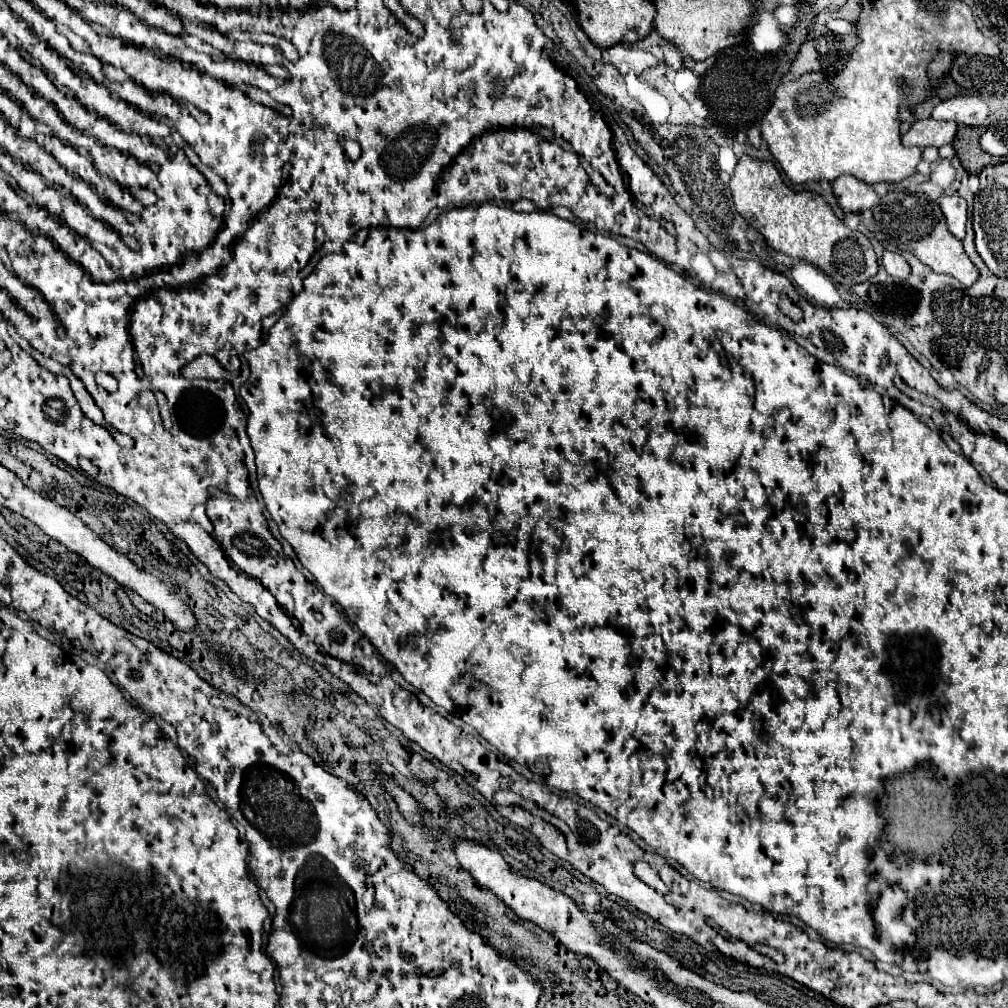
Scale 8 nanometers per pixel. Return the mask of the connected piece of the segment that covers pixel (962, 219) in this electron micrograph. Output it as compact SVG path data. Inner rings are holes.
M942 196L940 198L940 208L946 216L948 230L958 238L964 240L966 234L966 200L962 196Z

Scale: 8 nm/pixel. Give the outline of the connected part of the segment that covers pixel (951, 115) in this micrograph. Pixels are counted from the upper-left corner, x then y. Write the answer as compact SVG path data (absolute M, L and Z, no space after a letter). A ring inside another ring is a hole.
M954 96L940 102L934 112L934 120L952 120L964 126L982 126L988 118L988 106L976 96Z

